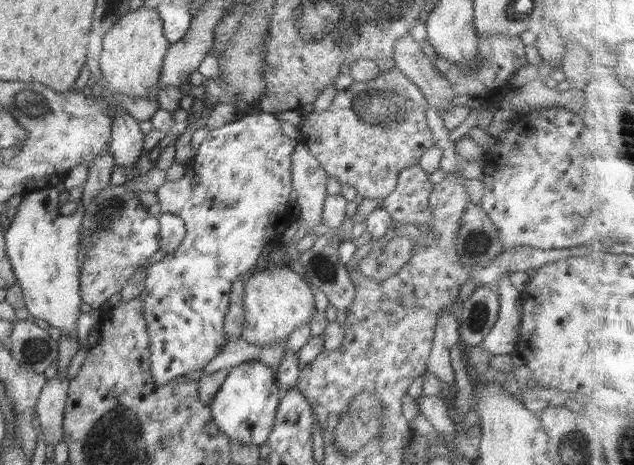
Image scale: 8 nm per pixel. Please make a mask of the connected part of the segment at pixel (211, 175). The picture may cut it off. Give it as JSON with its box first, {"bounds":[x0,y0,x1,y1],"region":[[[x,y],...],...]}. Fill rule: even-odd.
{"bounds":[139,113,297,386],"region":[[[255,113],[255,115],[242,116],[235,121],[231,121],[223,126],[209,131],[206,138],[201,142],[197,154],[192,157],[188,164],[186,174],[175,180],[170,178],[157,191],[157,197],[160,200],[159,212],[170,212],[177,214],[183,220],[186,236],[181,245],[174,252],[165,254],[165,257],[159,262],[149,265],[145,277],[145,286],[140,293],[139,298],[143,304],[143,318],[147,324],[147,332],[150,340],[150,365],[153,380],[157,386],[167,384],[175,377],[193,376],[200,369],[207,366],[223,350],[227,340],[224,335],[223,326],[225,326],[225,316],[230,304],[230,290],[239,277],[246,277],[253,266],[259,262],[261,254],[265,254],[265,248],[273,245],[275,248],[283,240],[285,228],[289,227],[295,221],[293,202],[293,174],[291,173],[291,153],[297,146],[297,142],[283,135],[281,122],[274,113]]]}

